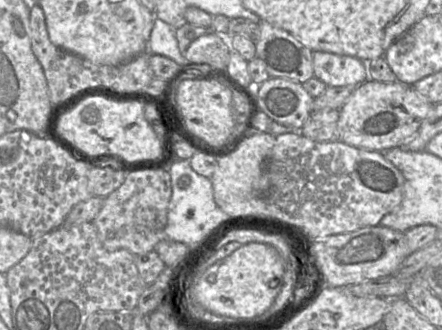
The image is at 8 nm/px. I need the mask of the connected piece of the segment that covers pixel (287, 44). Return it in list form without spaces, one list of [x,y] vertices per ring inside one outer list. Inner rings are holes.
[[[265,20],[259,23],[260,37],[256,42],[256,56],[266,66],[270,77],[304,83],[314,77],[312,53],[288,31]]]

